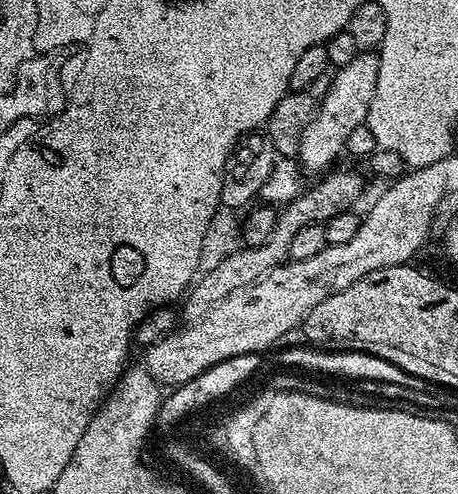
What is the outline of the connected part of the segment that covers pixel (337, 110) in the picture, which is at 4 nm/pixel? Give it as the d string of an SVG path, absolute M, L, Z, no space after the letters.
M362 50L356 58L352 58L352 62L348 62L348 66L337 69L333 73L334 81L331 82L326 97L320 100L314 117L310 119L300 138L296 159L307 173L325 173L331 167L329 164L338 155L341 157L345 153L348 134L352 134L352 130L356 130L356 126L364 124L368 118L379 70L378 52Z

